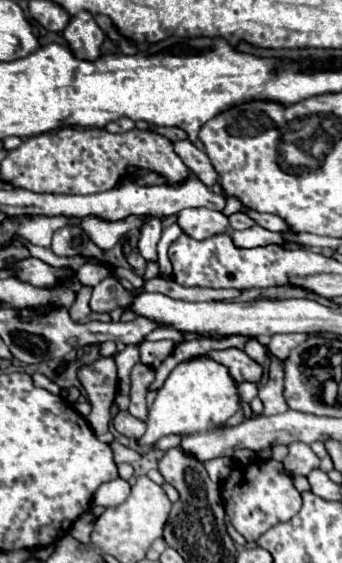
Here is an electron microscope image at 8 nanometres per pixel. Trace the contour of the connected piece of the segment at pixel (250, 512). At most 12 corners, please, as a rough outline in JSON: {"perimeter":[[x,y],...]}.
{"perimeter":[[269,459],[237,465],[221,487],[249,541],[289,521],[299,491]]}

